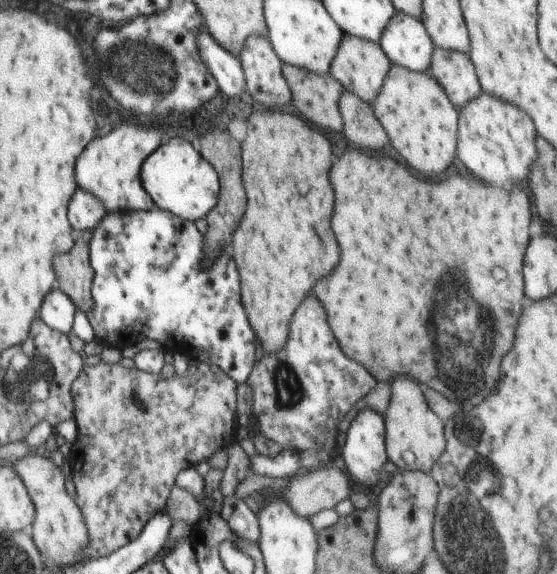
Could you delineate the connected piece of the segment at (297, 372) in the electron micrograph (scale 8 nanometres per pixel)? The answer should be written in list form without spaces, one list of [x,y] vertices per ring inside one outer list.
[[[306,296],[306,300],[302,300],[302,308],[294,312],[294,320],[290,320],[289,324],[290,340],[286,340],[284,348],[274,354],[264,353],[250,376],[248,385],[253,391],[252,413],[260,425],[260,434],[279,444],[283,450],[322,450],[331,454],[335,448],[334,436],[338,422],[352,408],[352,404],[366,396],[378,382],[360,364],[352,362],[340,352],[326,324],[324,308],[314,296]]]

